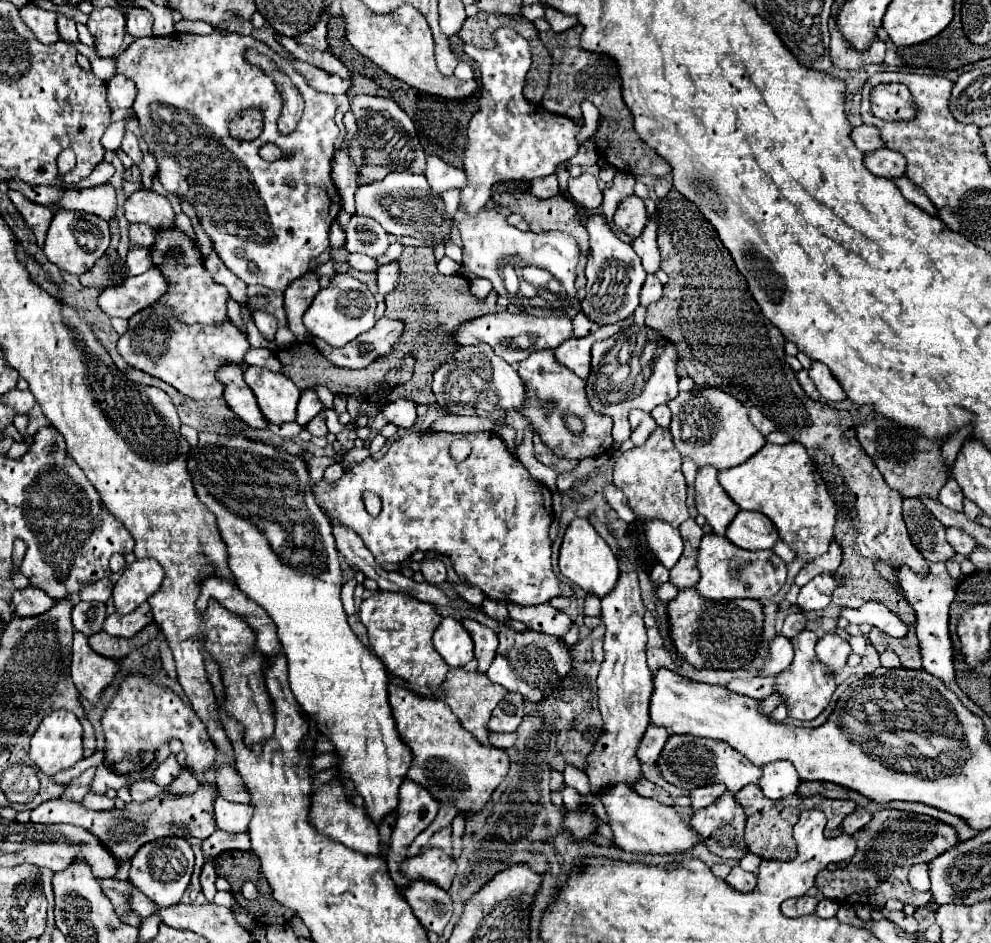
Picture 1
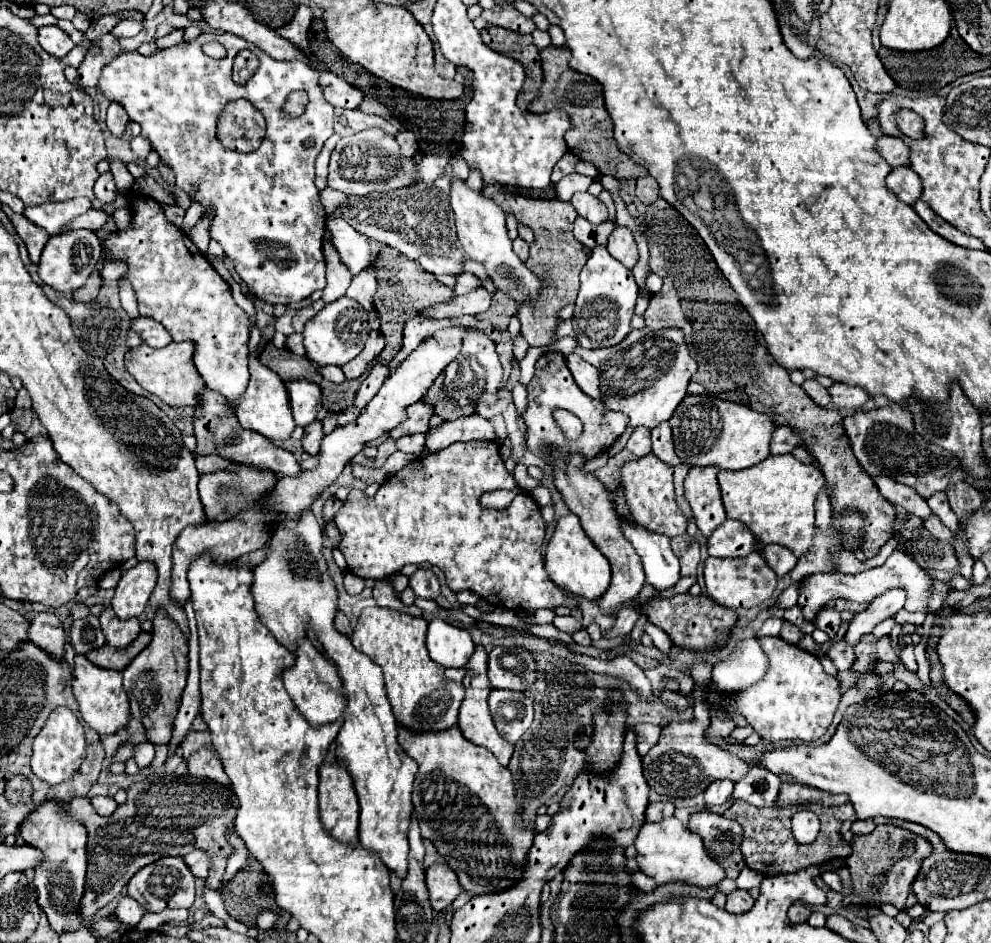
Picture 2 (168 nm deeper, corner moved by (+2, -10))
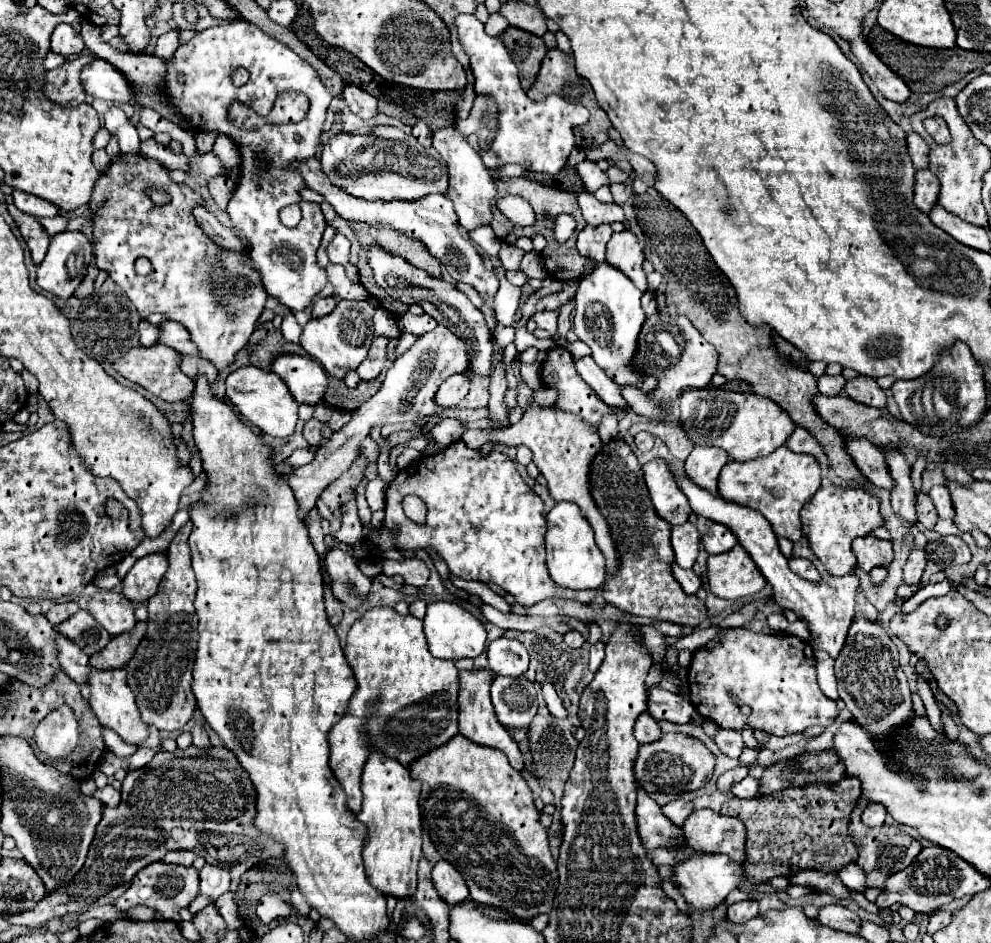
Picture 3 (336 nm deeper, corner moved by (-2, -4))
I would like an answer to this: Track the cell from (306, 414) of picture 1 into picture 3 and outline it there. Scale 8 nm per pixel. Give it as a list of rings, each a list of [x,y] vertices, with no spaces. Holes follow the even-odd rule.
[[[280,354],[272,360],[270,370],[278,374],[290,388],[292,396],[302,404],[320,404],[328,386],[326,372],[318,362],[300,354]]]

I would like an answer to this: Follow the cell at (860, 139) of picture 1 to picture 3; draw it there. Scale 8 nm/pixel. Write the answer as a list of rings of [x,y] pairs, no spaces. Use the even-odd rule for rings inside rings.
[[[916,132],[908,134],[908,152],[910,152],[910,158],[912,158],[912,162],[914,162],[914,166],[918,170],[928,168],[928,164],[930,164],[928,162],[930,148],[928,148],[928,144],[924,142],[924,138],[920,134],[916,134]]]

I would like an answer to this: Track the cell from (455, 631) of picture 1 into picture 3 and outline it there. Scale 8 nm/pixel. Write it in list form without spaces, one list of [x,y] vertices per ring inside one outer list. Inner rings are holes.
[[[432,602],[428,604],[426,618],[424,618],[424,632],[428,640],[428,648],[432,656],[446,658],[446,660],[460,660],[460,658],[476,658],[482,654],[486,644],[486,628],[484,624],[466,612],[462,606],[454,602]]]

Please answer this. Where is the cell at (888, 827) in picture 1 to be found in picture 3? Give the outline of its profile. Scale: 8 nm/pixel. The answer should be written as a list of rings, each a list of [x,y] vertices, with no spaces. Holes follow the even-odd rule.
[[[858,808],[854,810],[850,824],[848,824],[848,834],[852,836],[852,842],[858,848],[858,866],[866,872],[868,878],[868,886],[870,888],[882,888],[886,878],[898,870],[904,870],[906,866],[910,866],[910,862],[918,856],[918,850],[922,850],[920,842],[910,838],[908,834],[904,834],[902,830],[894,828],[894,826],[878,826],[878,828],[868,828],[862,824],[860,816],[858,816]]]

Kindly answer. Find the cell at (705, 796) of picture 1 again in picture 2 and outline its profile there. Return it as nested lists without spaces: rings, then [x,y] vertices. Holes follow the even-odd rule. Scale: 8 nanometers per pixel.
[[[716,780],[706,788],[704,802],[706,804],[724,804],[726,798],[732,794],[732,788],[734,784],[730,780]]]

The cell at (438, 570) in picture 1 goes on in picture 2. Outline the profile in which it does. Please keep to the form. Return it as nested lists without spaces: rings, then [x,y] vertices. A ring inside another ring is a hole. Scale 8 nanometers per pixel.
[[[420,568],[410,576],[410,588],[414,590],[416,596],[426,598],[426,600],[434,600],[436,596],[442,594],[436,574],[432,570],[426,570],[426,568]]]

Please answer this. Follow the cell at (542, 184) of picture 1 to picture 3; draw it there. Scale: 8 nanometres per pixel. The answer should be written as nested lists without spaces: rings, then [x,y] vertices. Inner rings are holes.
[[[586,160],[586,162],[578,164],[578,166],[576,166],[576,172],[578,172],[578,176],[582,178],[582,182],[584,182],[584,186],[586,186],[588,192],[596,192],[600,186],[610,184],[608,174],[606,174],[604,170],[600,170],[594,162],[588,162],[588,160]]]

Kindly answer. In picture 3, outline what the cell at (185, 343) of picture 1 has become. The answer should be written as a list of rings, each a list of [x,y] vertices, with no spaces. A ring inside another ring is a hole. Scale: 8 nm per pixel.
[[[158,344],[154,348],[144,348],[144,346],[136,346],[134,350],[128,350],[120,360],[116,360],[112,366],[116,372],[120,372],[126,380],[146,388],[150,394],[166,400],[166,402],[178,402],[178,400],[186,400],[192,394],[192,380],[182,374],[182,370],[178,368],[180,362],[180,354],[164,344]]]

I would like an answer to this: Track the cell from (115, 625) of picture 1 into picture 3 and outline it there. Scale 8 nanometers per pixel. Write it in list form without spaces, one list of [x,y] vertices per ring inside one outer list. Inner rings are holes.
[[[102,590],[90,598],[86,608],[112,636],[130,632],[136,624],[134,606],[128,598],[114,590]]]

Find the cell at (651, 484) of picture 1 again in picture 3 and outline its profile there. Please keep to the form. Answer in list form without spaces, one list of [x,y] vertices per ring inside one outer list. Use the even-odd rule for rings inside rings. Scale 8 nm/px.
[[[652,460],[644,464],[642,470],[658,516],[670,522],[672,526],[684,524],[692,510],[688,498],[682,494],[682,490],[678,490],[672,478],[672,468],[664,460]]]

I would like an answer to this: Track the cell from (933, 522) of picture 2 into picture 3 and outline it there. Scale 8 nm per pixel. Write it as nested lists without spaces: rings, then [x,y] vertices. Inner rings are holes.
[[[922,490],[916,494],[916,516],[918,516],[918,522],[924,524],[926,528],[934,528],[938,520],[938,514],[934,514],[934,504],[930,502],[930,496],[924,494]]]

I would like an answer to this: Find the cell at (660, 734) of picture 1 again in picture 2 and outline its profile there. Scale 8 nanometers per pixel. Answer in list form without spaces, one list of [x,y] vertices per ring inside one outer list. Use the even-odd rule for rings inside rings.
[[[636,724],[634,730],[638,732],[638,754],[640,756],[646,756],[650,752],[650,748],[658,742],[660,734],[662,734],[662,726],[656,726],[656,724]]]

